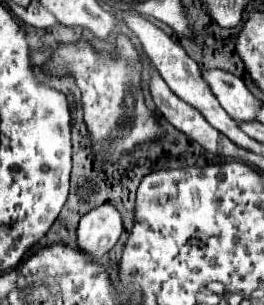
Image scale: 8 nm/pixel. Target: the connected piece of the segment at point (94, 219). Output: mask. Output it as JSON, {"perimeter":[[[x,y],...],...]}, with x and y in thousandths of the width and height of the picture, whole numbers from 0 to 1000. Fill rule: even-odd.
{"perimeter":[[[390,666],[307,711],[292,744],[299,810],[375,849],[428,816],[458,777],[458,757],[458,698],[420,666]]]}

